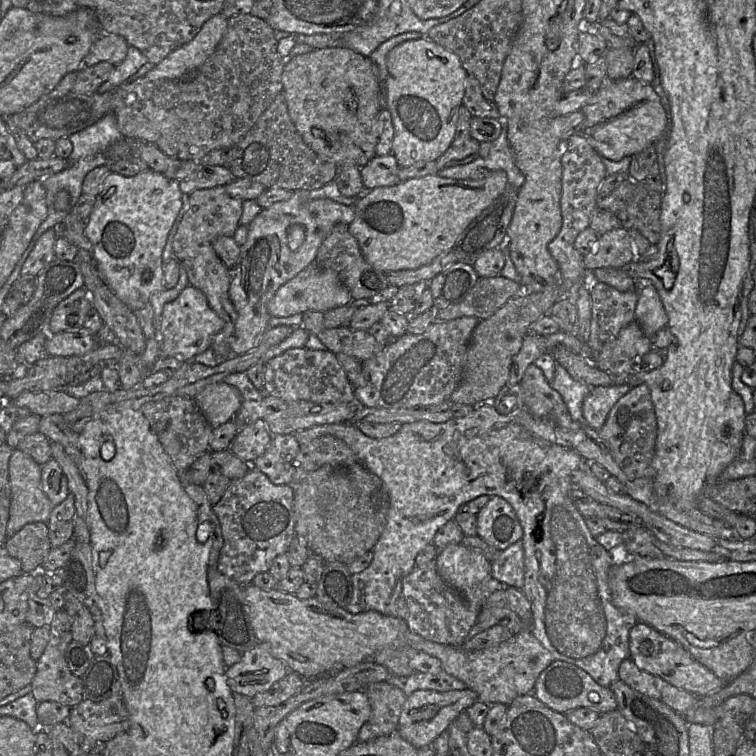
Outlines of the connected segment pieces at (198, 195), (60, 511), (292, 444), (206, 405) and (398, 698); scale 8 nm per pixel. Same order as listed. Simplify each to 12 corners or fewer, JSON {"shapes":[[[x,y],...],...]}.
{"shapes":[[[225,186],[189,194],[173,255],[224,321],[211,349],[225,360],[237,312],[232,271],[216,254],[242,202]],[[72,493],[53,507],[47,522],[53,548],[73,538]],[[273,435],[251,464],[274,485],[292,485],[300,444]],[[223,380],[193,399],[213,429],[233,420],[244,400]],[[386,681],[364,691],[372,712],[357,742],[397,730],[407,699]]]}

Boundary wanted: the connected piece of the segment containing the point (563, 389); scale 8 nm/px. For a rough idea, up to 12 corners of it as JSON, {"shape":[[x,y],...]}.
{"shape":[[556,361],[550,386],[571,418],[585,422],[582,405],[590,387]]}

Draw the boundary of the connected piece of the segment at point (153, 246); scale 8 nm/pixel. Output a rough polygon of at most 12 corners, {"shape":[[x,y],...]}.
{"shape":[[111,171],[85,234],[132,311],[163,282],[177,179]]}

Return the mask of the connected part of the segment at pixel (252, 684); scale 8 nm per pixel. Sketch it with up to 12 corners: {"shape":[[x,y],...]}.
{"shape":[[264,643],[226,669],[233,693],[268,691],[290,671]]}

